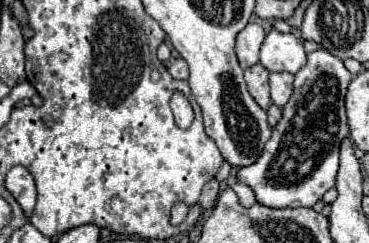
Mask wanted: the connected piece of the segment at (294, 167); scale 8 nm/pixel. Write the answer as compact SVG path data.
M327 49L307 55L307 65L295 73L295 89L283 117L273 129L271 139L257 163L239 169L237 179L253 187L255 197L267 207L313 207L329 189L335 187L339 169L339 145L347 137L345 93L351 73L343 61Z

